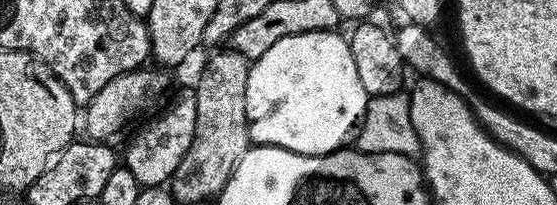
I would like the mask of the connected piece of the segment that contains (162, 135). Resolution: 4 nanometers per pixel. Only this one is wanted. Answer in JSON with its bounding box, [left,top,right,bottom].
[125,88,197,187]

